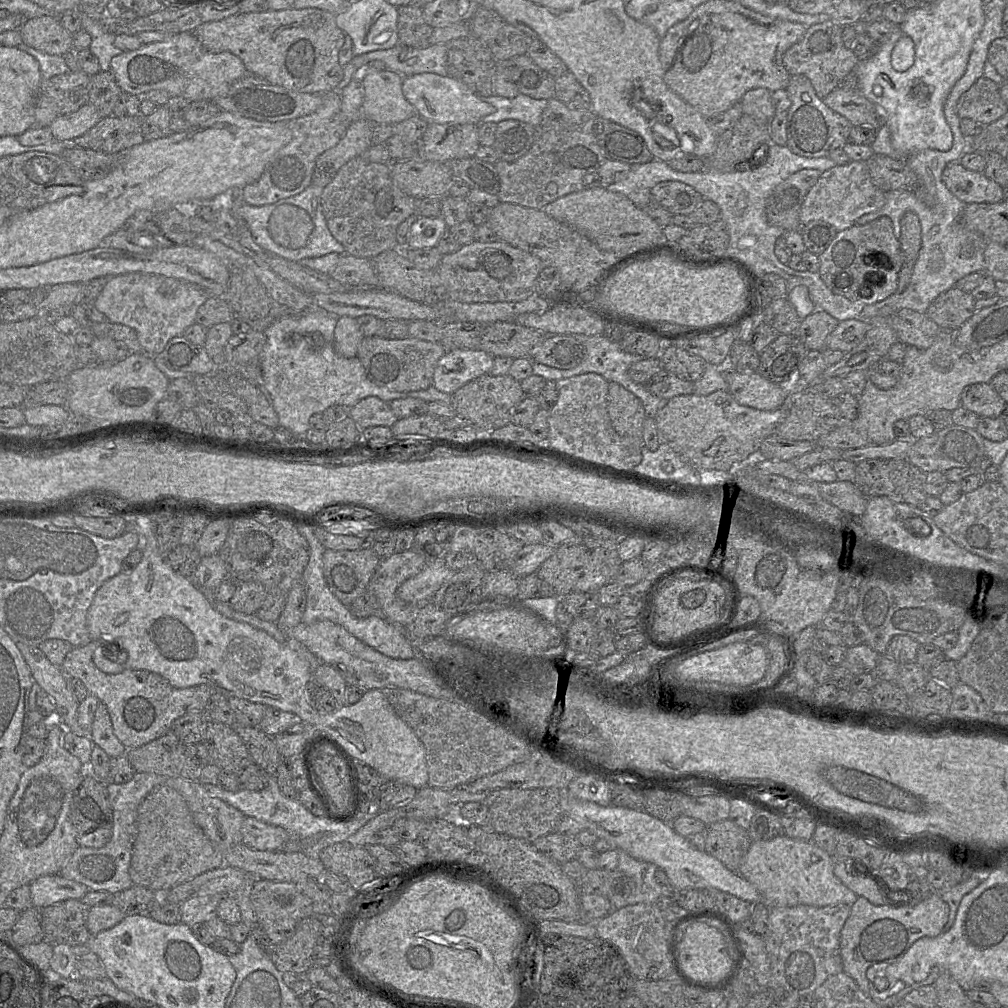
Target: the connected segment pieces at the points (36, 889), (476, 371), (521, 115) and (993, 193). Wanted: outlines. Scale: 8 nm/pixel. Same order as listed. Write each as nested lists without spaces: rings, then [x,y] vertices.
[[[45,875],[30,883],[32,905],[42,909],[68,899],[81,899],[90,889],[61,875]]]
[[[453,349],[439,359],[433,374],[433,386],[452,395],[456,390],[484,374],[489,374],[494,357],[482,349]]]
[[[518,94],[512,99],[498,95],[482,98],[495,107],[495,112],[483,117],[481,123],[493,122],[495,124],[508,119],[527,123],[534,128],[542,120],[542,114],[548,105],[548,100],[536,100],[523,94]]]
[[[959,161],[948,163],[941,178],[946,188],[965,204],[1003,201],[1003,187],[984,172],[966,169]]]

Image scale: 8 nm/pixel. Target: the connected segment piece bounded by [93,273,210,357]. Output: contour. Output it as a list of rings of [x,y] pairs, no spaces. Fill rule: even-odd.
[[[130,273],[125,275],[119,275],[119,276],[113,276],[109,278],[109,281],[103,288],[103,290],[100,292],[100,294],[97,296],[97,298],[93,302],[93,306],[102,314],[106,316],[106,319],[110,323],[116,323],[124,326],[128,326],[135,330],[137,334],[138,341],[142,347],[142,351],[146,353],[147,355],[154,357],[158,356],[165,348],[168,341],[176,336],[182,336],[186,328],[191,326],[195,323],[195,318],[197,315],[198,308],[209,298],[209,293],[201,288],[200,286],[196,284],[191,284],[189,282],[183,282],[181,285],[177,288],[177,290],[172,294],[162,294],[159,292],[160,282],[162,282],[162,276],[161,275],[150,275],[150,274],[143,274],[143,273]]]

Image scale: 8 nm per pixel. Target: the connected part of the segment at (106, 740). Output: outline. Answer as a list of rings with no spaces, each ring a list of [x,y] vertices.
[[[99,702],[95,711],[89,737],[94,746],[99,746],[110,758],[124,756],[127,753],[126,747],[113,732],[109,713],[102,702]]]

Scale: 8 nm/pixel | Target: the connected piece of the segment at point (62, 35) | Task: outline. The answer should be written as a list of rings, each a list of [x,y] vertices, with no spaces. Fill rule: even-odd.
[[[58,17],[24,19],[18,30],[23,43],[40,52],[63,56],[74,49],[73,34],[61,25]]]

